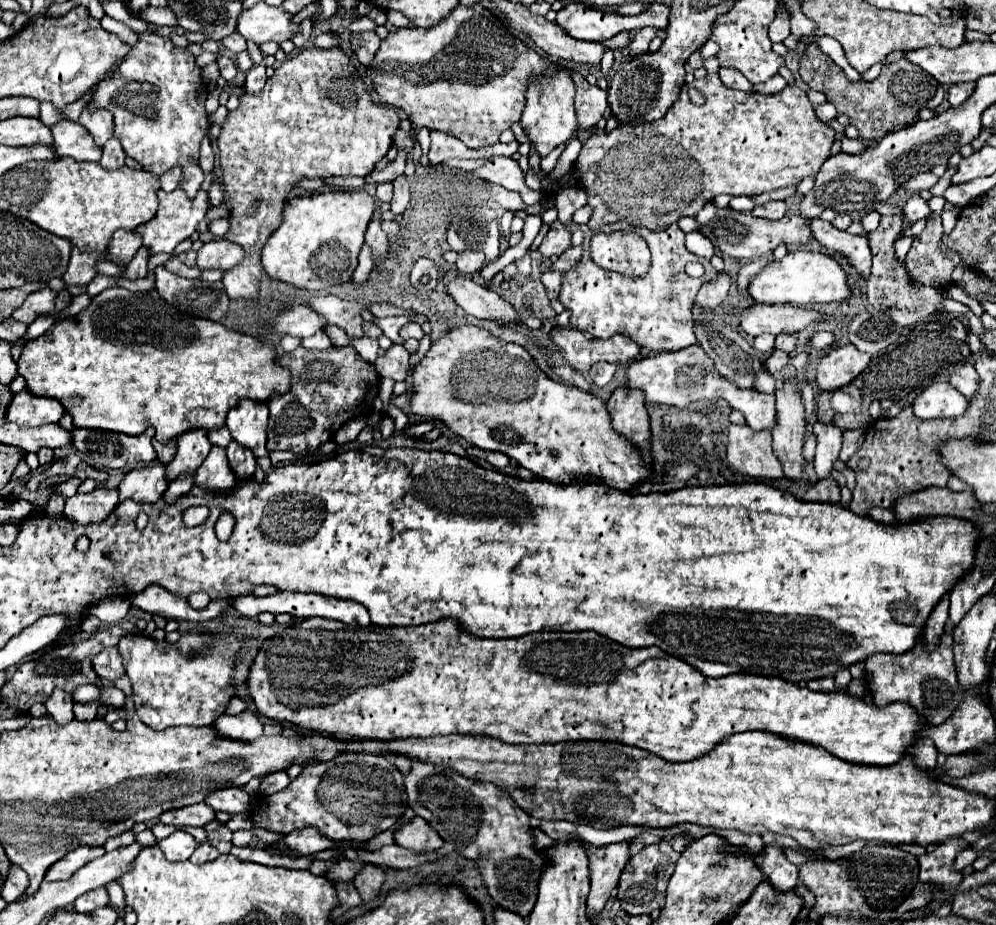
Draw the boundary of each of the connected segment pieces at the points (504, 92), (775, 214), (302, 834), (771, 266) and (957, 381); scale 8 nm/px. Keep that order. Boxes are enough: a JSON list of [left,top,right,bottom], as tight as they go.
[[368,3,548,149],[752,201,786,219],[278,827,332,855],[748,251,852,307],[950,363,980,399]]

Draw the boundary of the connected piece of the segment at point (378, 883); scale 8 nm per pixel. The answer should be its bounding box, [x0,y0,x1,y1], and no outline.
[354,863,384,901]

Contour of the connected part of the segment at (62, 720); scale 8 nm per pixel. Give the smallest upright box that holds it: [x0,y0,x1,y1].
[46,691,74,725]

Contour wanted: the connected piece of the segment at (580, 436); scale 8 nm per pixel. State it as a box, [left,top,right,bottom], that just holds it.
[410,323,650,491]

